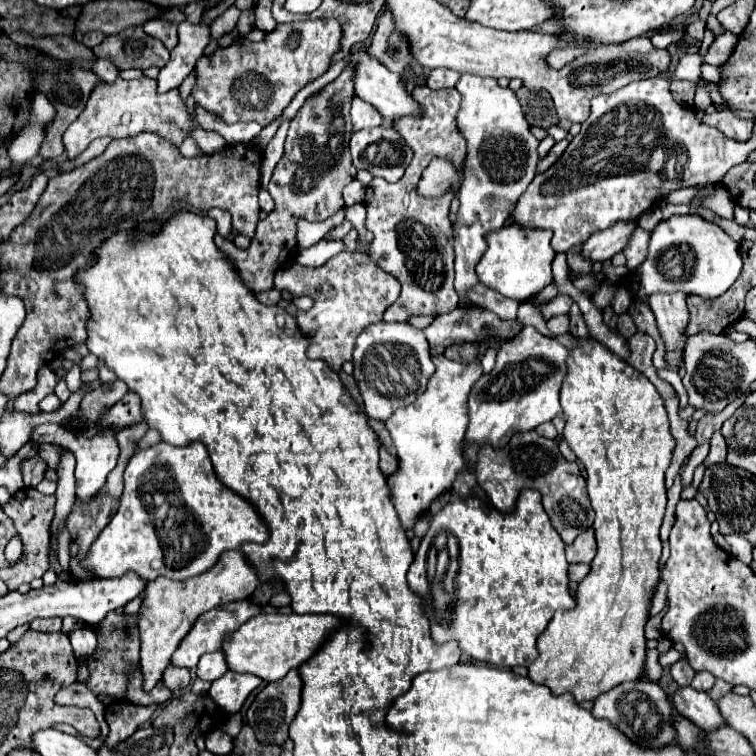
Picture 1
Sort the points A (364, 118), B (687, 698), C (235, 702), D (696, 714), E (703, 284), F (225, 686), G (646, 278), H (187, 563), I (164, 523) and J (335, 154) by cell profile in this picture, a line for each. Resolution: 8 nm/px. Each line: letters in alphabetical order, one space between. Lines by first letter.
A
B D
C F
E G
H I
J

